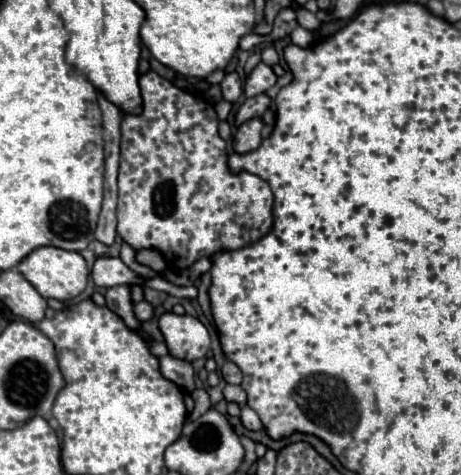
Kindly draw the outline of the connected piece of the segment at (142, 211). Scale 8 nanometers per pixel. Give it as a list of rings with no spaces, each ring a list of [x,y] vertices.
[[[148,71],[146,75],[140,77],[140,89],[142,89],[142,101],[144,101],[144,111],[136,117],[132,115],[122,115],[122,143],[120,143],[120,166],[118,172],[118,200],[117,200],[117,233],[130,243],[134,249],[158,249],[166,263],[170,265],[168,269],[188,269],[190,265],[194,265],[200,257],[218,253],[218,251],[232,251],[232,249],[240,249],[246,247],[254,241],[258,241],[260,237],[264,237],[270,227],[272,227],[272,191],[268,187],[268,183],[264,179],[260,179],[258,175],[252,175],[248,171],[240,171],[240,173],[232,173],[228,167],[228,155],[226,155],[226,141],[222,137],[218,137],[218,117],[216,117],[216,109],[210,101],[198,99],[182,89],[178,89],[174,83],[170,83],[168,79],[160,77],[154,71]]]

